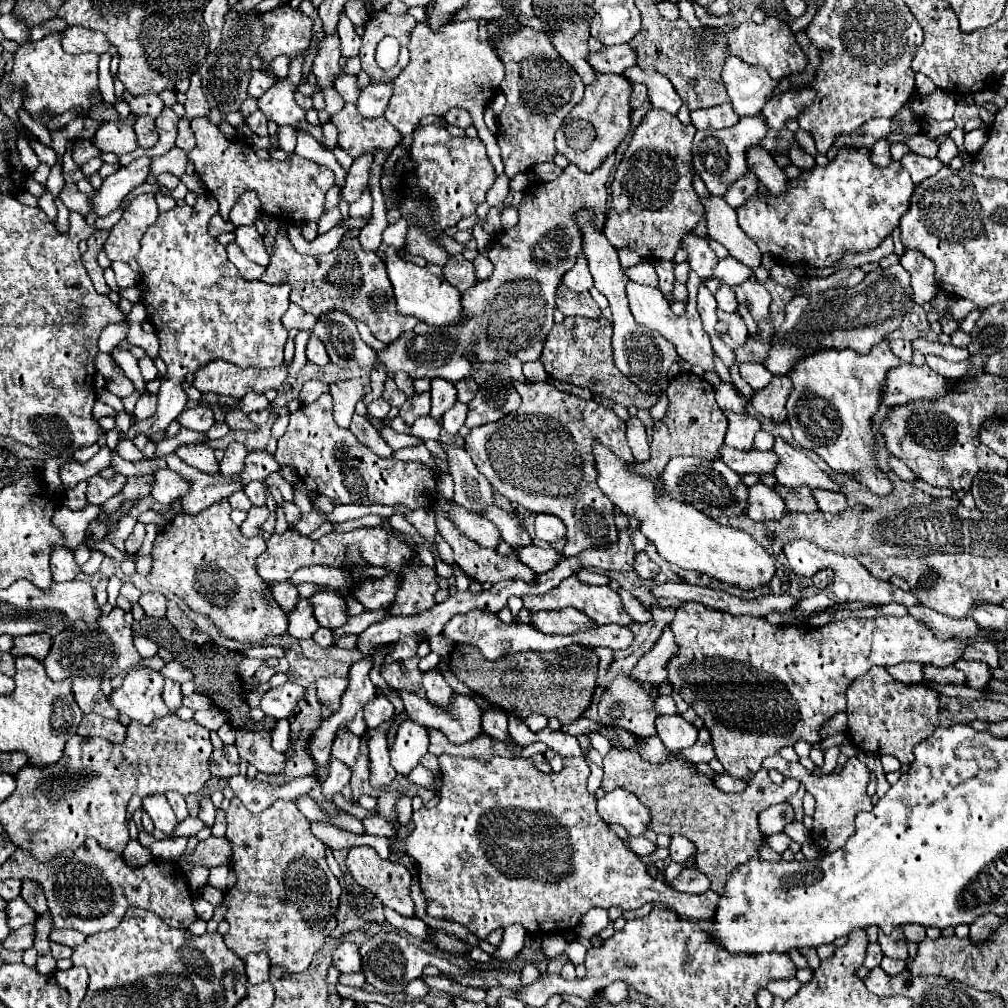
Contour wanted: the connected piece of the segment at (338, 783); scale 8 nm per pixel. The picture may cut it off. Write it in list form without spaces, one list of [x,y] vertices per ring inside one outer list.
[[[331,759],[329,763],[329,777],[327,781],[323,783],[323,791],[325,791],[325,797],[333,797],[335,793],[339,793],[351,779],[351,769],[341,763],[339,759]]]

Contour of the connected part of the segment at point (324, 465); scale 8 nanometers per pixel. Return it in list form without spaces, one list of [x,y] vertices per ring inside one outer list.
[[[321,395],[311,405],[301,405],[289,415],[287,431],[279,437],[275,451],[279,465],[293,465],[299,479],[315,493],[333,499],[335,505],[403,505],[411,511],[429,509],[437,501],[435,473],[423,463],[405,463],[393,457],[381,459],[369,447],[361,445],[349,429],[333,423],[331,395]]]

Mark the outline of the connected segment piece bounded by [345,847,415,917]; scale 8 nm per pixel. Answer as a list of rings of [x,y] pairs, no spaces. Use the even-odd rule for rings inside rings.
[[[353,847],[353,849],[349,849],[345,865],[347,865],[347,871],[351,873],[351,877],[361,887],[371,891],[385,907],[391,907],[393,911],[397,911],[403,917],[415,917],[415,903],[409,895],[411,893],[411,873],[401,863],[383,861],[377,855],[377,851],[371,847]]]

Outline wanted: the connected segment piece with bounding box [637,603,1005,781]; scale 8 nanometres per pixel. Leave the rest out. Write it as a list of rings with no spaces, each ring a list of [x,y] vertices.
[[[683,603],[681,607],[677,607],[677,615],[671,623],[671,631],[675,635],[675,643],[677,643],[677,653],[669,659],[667,663],[667,681],[669,685],[689,703],[691,709],[695,709],[695,713],[703,719],[705,727],[699,729],[699,739],[693,747],[689,749],[681,749],[681,751],[669,751],[659,735],[651,735],[651,737],[637,737],[637,751],[639,755],[649,761],[649,763],[663,763],[663,761],[669,761],[673,757],[681,757],[693,765],[697,763],[709,763],[711,759],[719,759],[719,763],[725,767],[725,771],[733,777],[739,777],[739,779],[751,779],[759,769],[761,769],[761,761],[769,755],[775,755],[781,747],[787,747],[787,745],[795,745],[797,741],[807,741],[807,743],[821,743],[823,737],[821,737],[821,729],[823,725],[837,713],[845,711],[845,705],[847,705],[847,699],[845,699],[845,691],[849,687],[849,683],[853,683],[853,679],[857,675],[863,675],[865,671],[869,671],[873,665],[883,665],[883,667],[891,667],[891,665],[899,665],[899,663],[905,663],[905,661],[915,661],[915,663],[923,663],[923,665],[935,665],[935,667],[947,667],[947,665],[953,665],[957,659],[963,657],[965,649],[969,643],[977,643],[977,641],[1003,641],[1005,639],[1005,633],[1003,631],[995,631],[995,629],[987,629],[987,627],[979,627],[979,633],[971,639],[937,639],[933,635],[933,631],[919,619],[915,619],[913,615],[905,615],[905,617],[875,617],[875,619],[847,619],[847,621],[841,621],[841,623],[829,623],[829,625],[823,625],[823,627],[811,627],[811,625],[771,625],[767,623],[763,617],[753,617],[753,615],[729,615],[729,613],[723,613],[723,611],[713,611],[711,607],[701,607],[701,603]]]

